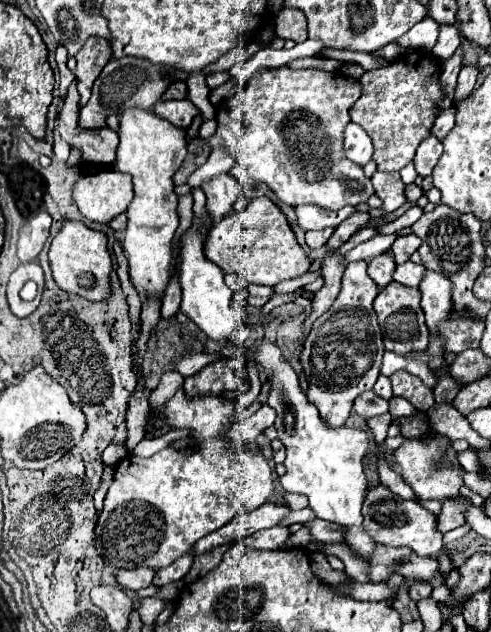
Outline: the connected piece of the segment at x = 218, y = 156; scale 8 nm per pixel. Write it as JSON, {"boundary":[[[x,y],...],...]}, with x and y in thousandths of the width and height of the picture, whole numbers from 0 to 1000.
{"boundary":[[[444,234],[444,237],[436,237],[436,241],[428,244],[428,250],[420,253],[420,259],[407,263],[407,266],[383,282],[383,291],[387,291],[391,297],[411,294],[415,285],[428,285],[428,282],[436,282],[436,278],[448,275],[448,272],[460,272],[460,269],[468,269],[473,263],[477,263],[477,250],[468,250],[468,244],[460,241],[460,234]]]}

